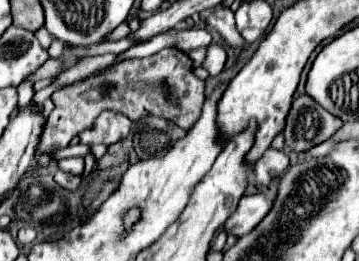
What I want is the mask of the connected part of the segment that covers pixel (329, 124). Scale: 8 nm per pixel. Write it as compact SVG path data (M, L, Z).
M301 96L293 100L283 136L285 136L285 144L291 150L305 152L329 140L335 134L335 130L339 130L341 126L343 126L341 118L329 114L313 98Z

